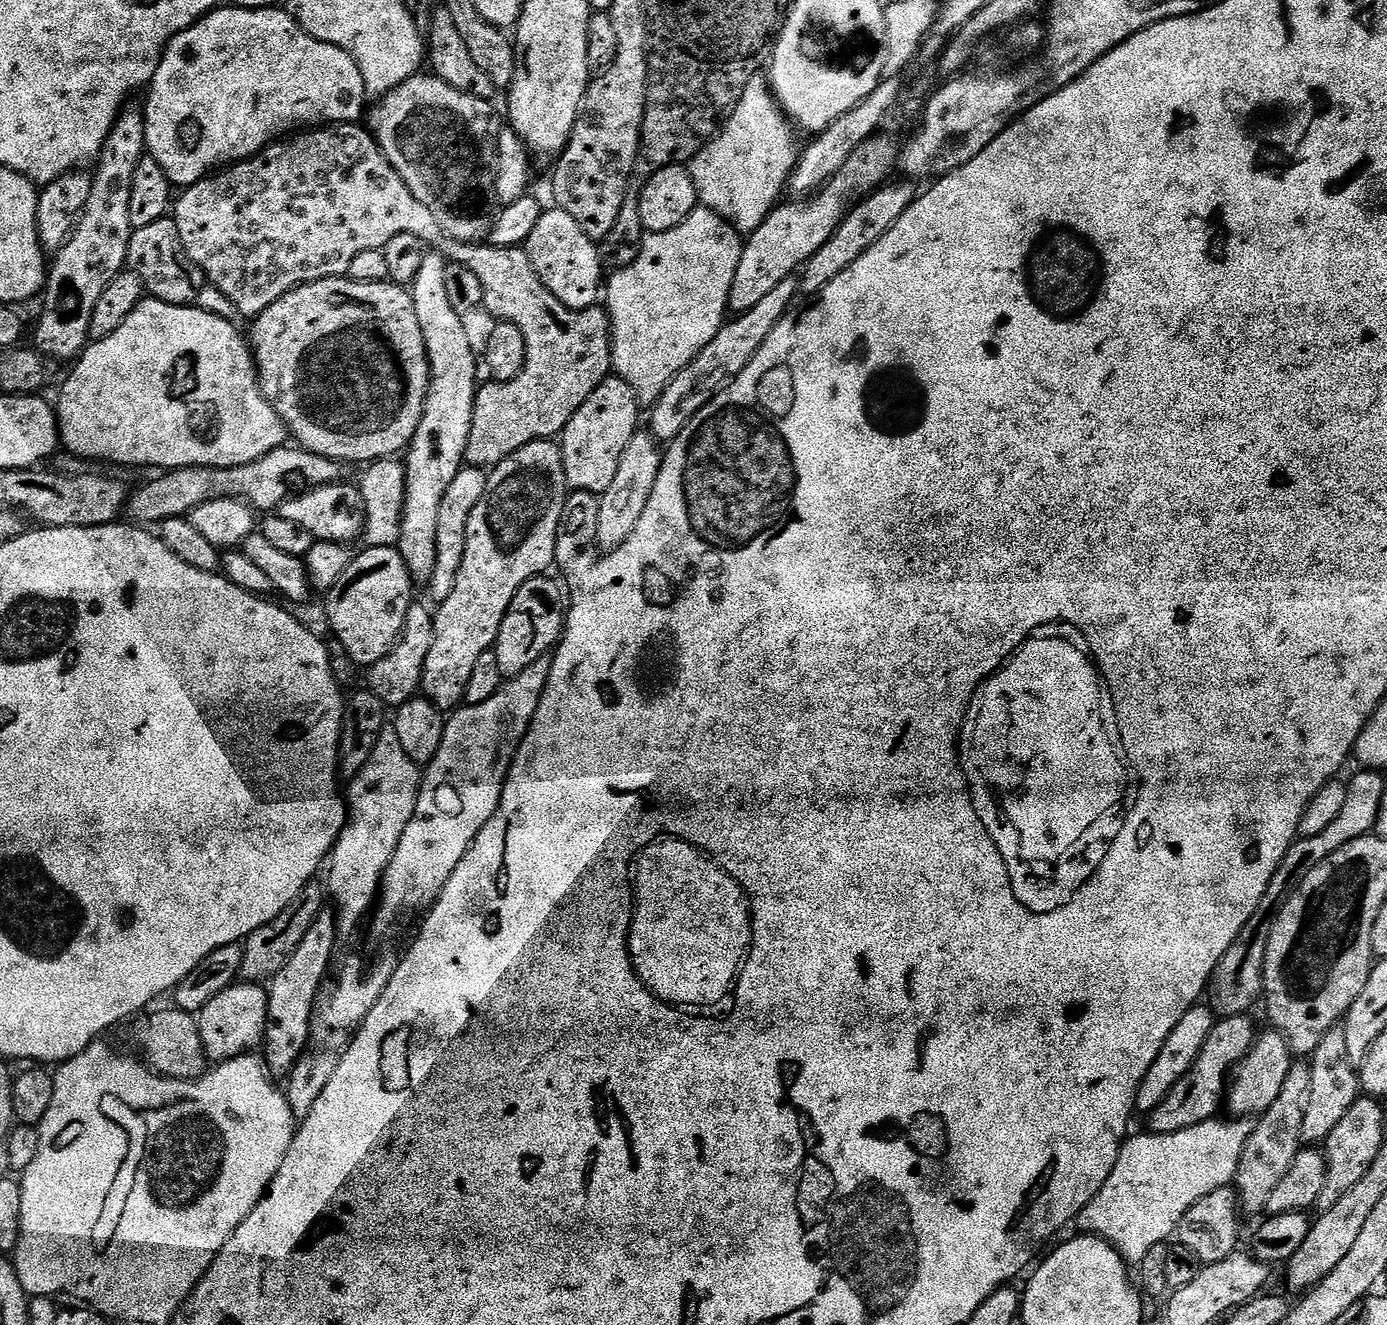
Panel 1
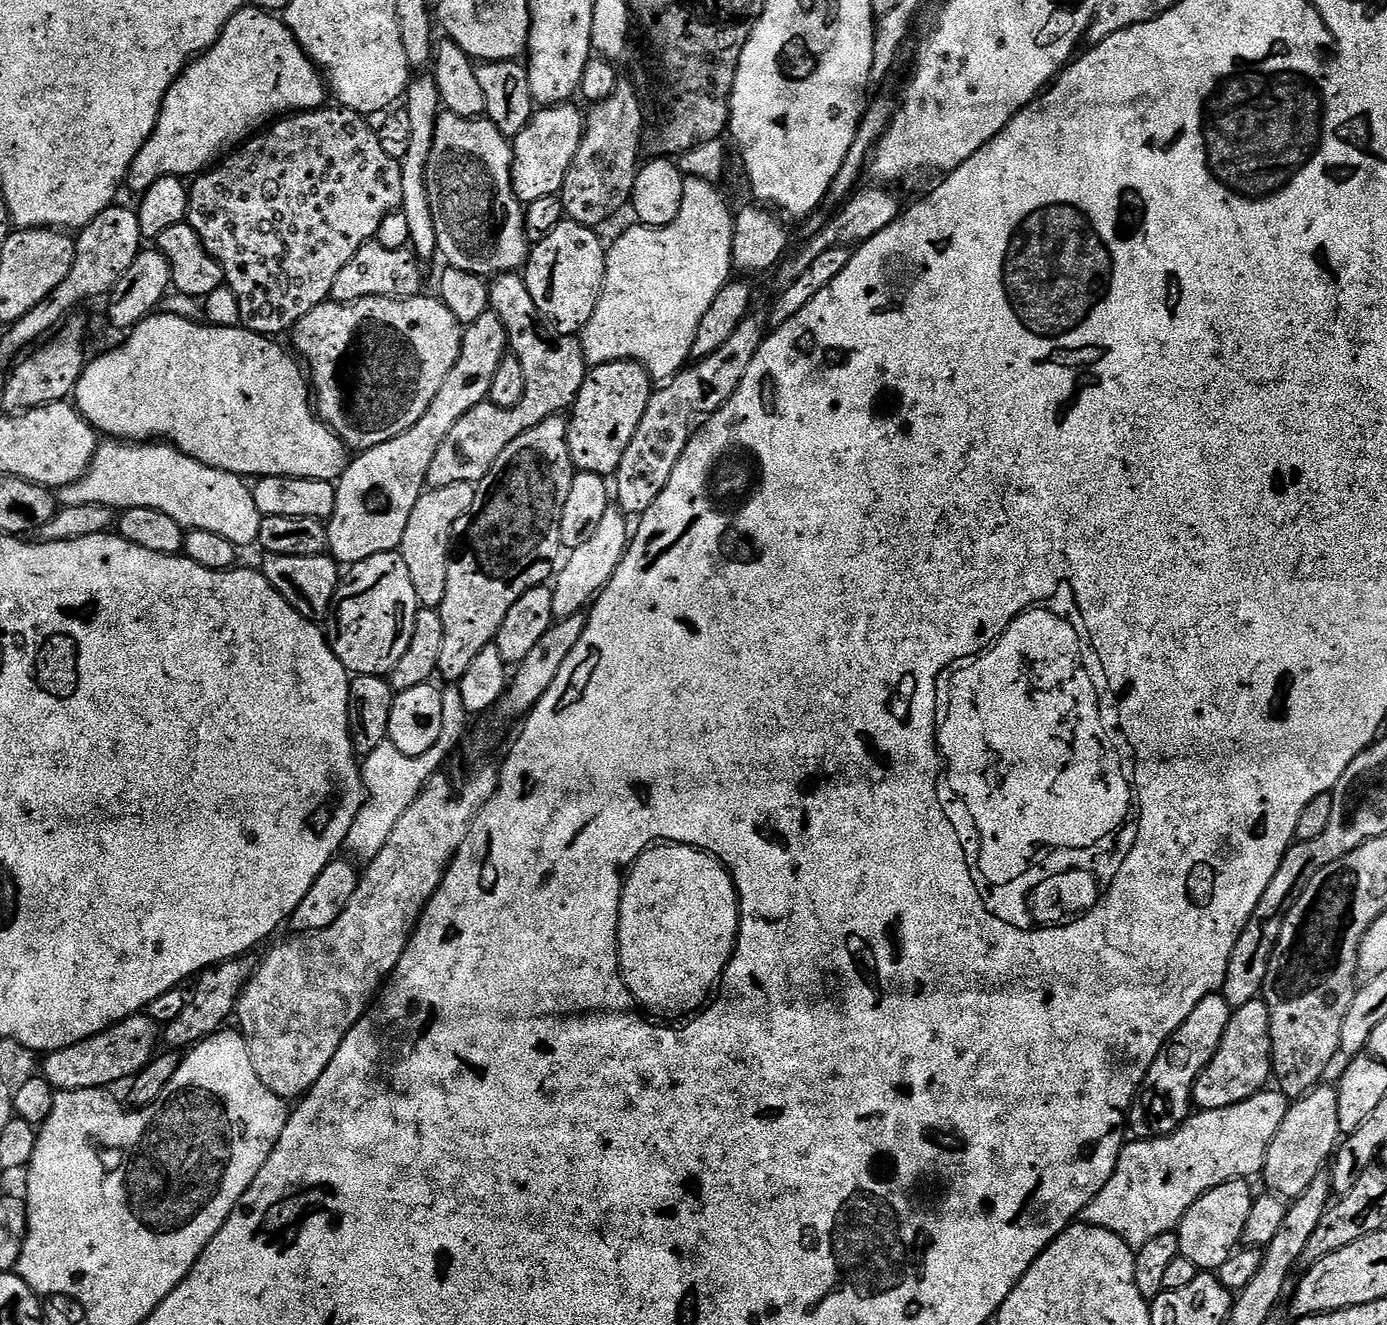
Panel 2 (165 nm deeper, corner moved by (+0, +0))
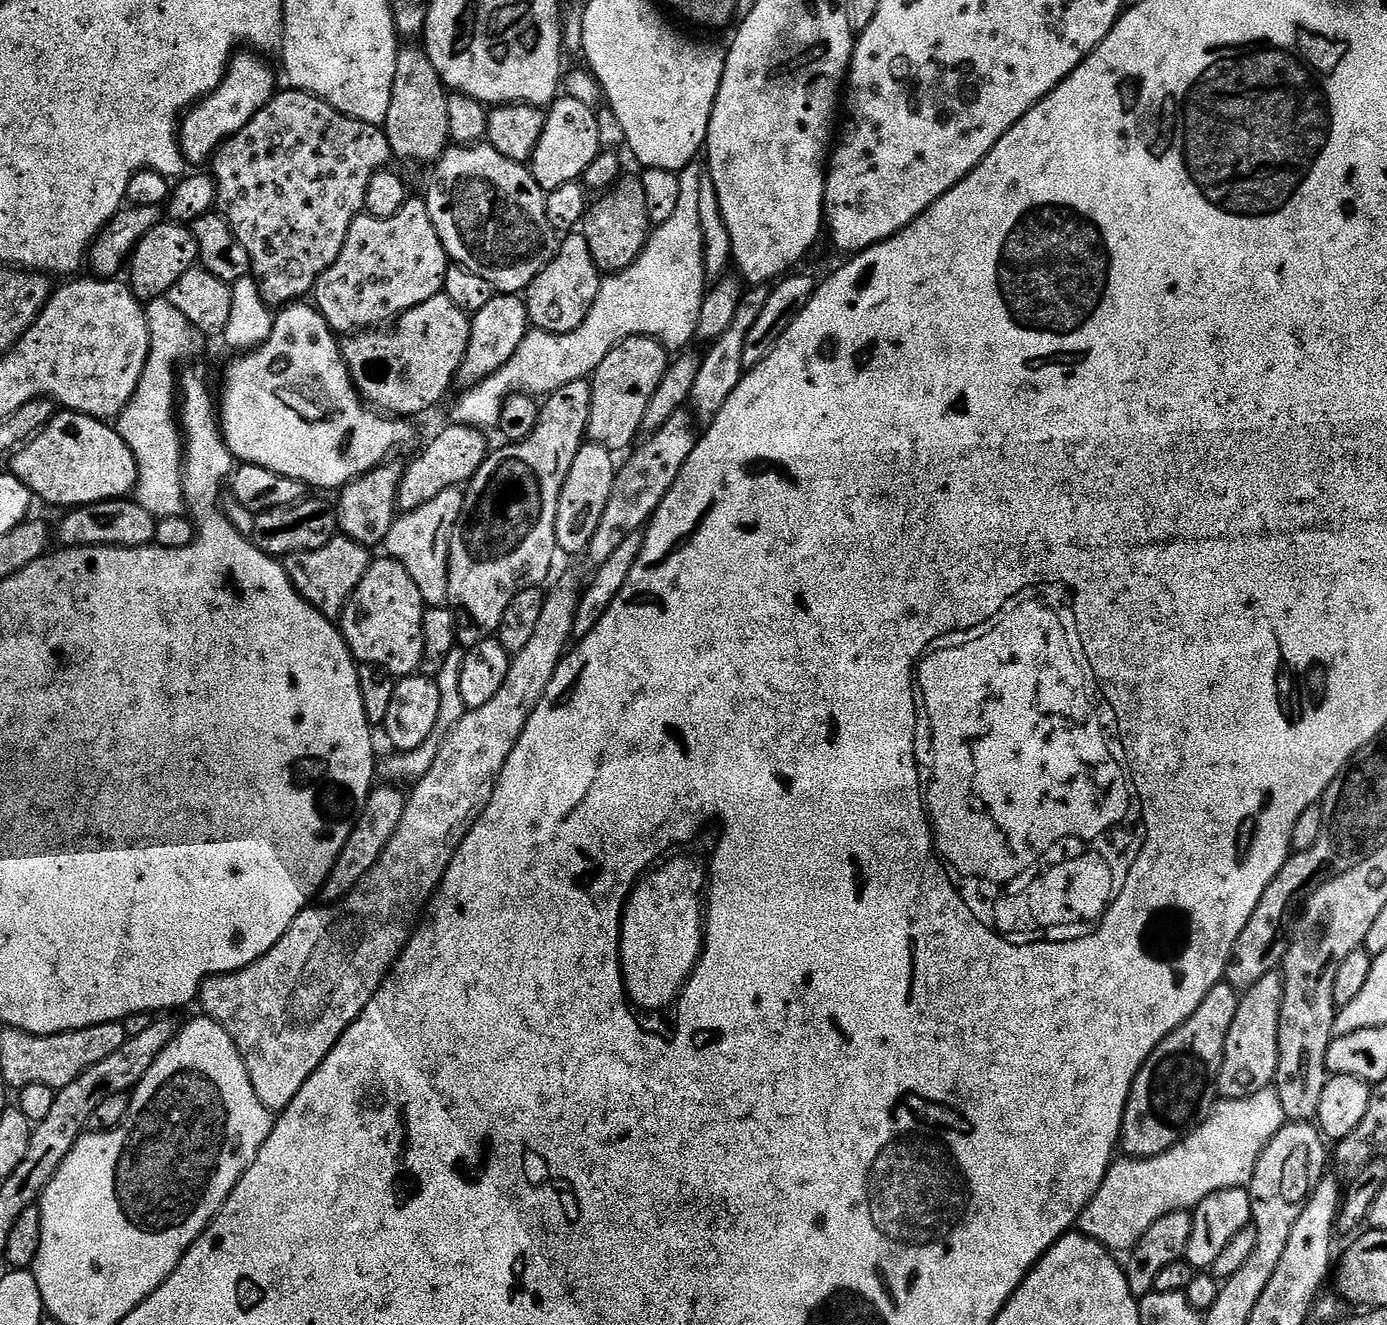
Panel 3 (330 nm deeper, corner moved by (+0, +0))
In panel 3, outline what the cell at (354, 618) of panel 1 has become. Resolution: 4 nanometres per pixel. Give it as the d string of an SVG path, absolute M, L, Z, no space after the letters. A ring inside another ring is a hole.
M373 559L366 578L354 590L352 601L344 607L342 631L352 655L360 664L373 664L385 668L397 678L411 676L424 657L424 609L426 607L414 578L397 560Z

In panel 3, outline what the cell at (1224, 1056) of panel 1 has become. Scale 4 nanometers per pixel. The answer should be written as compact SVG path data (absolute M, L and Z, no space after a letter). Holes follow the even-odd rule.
M1279 971L1266 974L1266 978L1254 982L1241 995L1238 1014L1234 1014L1230 1034L1226 1034L1222 1070L1216 1083L1223 1099L1250 1098L1273 1087L1278 1070L1278 1026L1283 997L1284 978Z

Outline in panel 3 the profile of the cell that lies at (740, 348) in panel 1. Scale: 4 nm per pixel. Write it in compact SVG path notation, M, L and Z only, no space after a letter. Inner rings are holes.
M691 411L676 412L674 418L666 422L666 426L651 433L645 439L648 441L644 445L641 443L631 453L633 456L617 470L616 477L612 480L612 489L608 492L608 501L604 504L604 513L601 516L599 513L592 536L588 539L586 557L588 556L592 566L606 562L606 558L610 558L610 554L614 554L618 546L622 546L625 538L641 531L666 498L670 486L678 482L678 474L682 474L682 466L686 466L686 458L690 458L698 439L697 432L692 430L692 420L694 421L694 416Z

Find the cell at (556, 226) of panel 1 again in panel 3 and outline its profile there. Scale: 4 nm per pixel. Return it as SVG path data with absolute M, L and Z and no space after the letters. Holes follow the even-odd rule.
M568 234L559 241L556 257L537 274L532 285L526 289L529 321L542 332L569 332L590 314L598 290L602 273L590 254L587 238L582 234Z

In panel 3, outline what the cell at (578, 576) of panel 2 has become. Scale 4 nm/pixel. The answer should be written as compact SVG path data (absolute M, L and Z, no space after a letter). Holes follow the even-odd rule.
M560 580L552 589L547 589L544 605L542 606L542 619L536 624L534 635L530 637L530 643L512 656L510 670L506 674L506 682L502 682L502 690L498 690L498 694L494 694L494 698L490 698L490 702L486 702L486 706L467 709L464 717L458 722L458 726L454 726L454 730L450 730L446 742L442 742L442 750L438 754L438 758L434 758L434 766L430 766L430 770L426 770L426 774L415 781L413 788L416 789L413 790L412 796L410 792L407 797L402 822L398 826L394 838L390 838L382 858L376 863L374 870L370 870L370 874L366 874L363 882L345 900L340 900L337 904L324 904L319 906L320 908L315 908L316 906L305 908L302 914L298 914L298 918L294 918L290 930L286 930L284 937L261 960L255 960L253 964L246 966L241 972L230 972L222 976L211 977L205 980L201 986L198 1004L204 1007L201 1008L203 1015L212 1017L212 1019L224 1025L228 1032L231 1033L232 1039L236 1042L236 1049L240 1051L246 1070L250 1074L254 1094L258 1094L258 1098L268 1107L269 1112L279 1114L287 1108L288 1103L298 1094L298 1090L302 1090L304 1083L318 1070L320 1063L332 1053L332 1048L340 1041L344 1031L364 1013L366 1006L374 998L374 994L383 986L384 980L392 970L392 965L403 954L408 940L412 937L413 925L421 919L422 913L427 909L432 897L436 895L441 882L444 880L446 870L452 865L452 860L455 858L457 850L462 846L466 834L470 834L473 826L480 821L480 816L486 810L486 806L494 794L498 778L502 774L502 770L506 766L506 762L510 758L510 754L514 750L514 746L518 742L530 714L546 694L546 686L550 686L550 678L554 678L554 670L558 670L560 661L564 659L570 645L573 643L572 631L576 625L576 611L578 610L581 591L581 585L576 585L572 580Z

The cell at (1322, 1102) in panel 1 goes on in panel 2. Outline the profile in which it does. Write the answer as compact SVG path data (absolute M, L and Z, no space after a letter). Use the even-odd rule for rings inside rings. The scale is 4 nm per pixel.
M1321 1082L1306 1095L1293 1099L1264 1159L1262 1179L1268 1183L1267 1191L1281 1198L1301 1196L1306 1186L1310 1186L1310 1182L1314 1182L1314 1178L1325 1171L1326 1165L1333 1159L1341 1136L1338 1126L1338 1094L1331 1083L1328 1085L1328 1082Z

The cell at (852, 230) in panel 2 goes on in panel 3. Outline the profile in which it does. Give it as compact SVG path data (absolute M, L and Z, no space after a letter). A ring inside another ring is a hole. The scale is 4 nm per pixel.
M764 286L753 287L751 291L752 293L749 291L743 297L743 303L738 306L730 330L726 330L726 334L722 334L722 338L715 340L709 347L712 349L708 353L703 353L690 404L695 415L699 419L701 416L704 422L711 421L722 410L722 406L726 406L726 398L730 398L730 394L734 394L738 382L745 374L742 349L746 346L746 334L750 334L750 326L754 326L754 322L758 322L758 314L762 310L762 306L766 306L766 298L769 294L769 289Z

